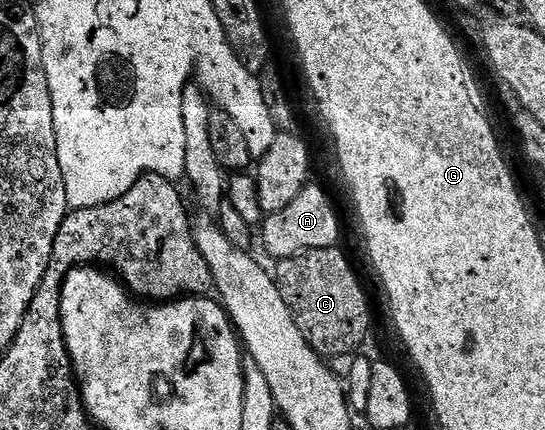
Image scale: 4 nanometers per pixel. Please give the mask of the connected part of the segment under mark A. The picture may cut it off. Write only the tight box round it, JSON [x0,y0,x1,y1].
[259,183,341,259]

